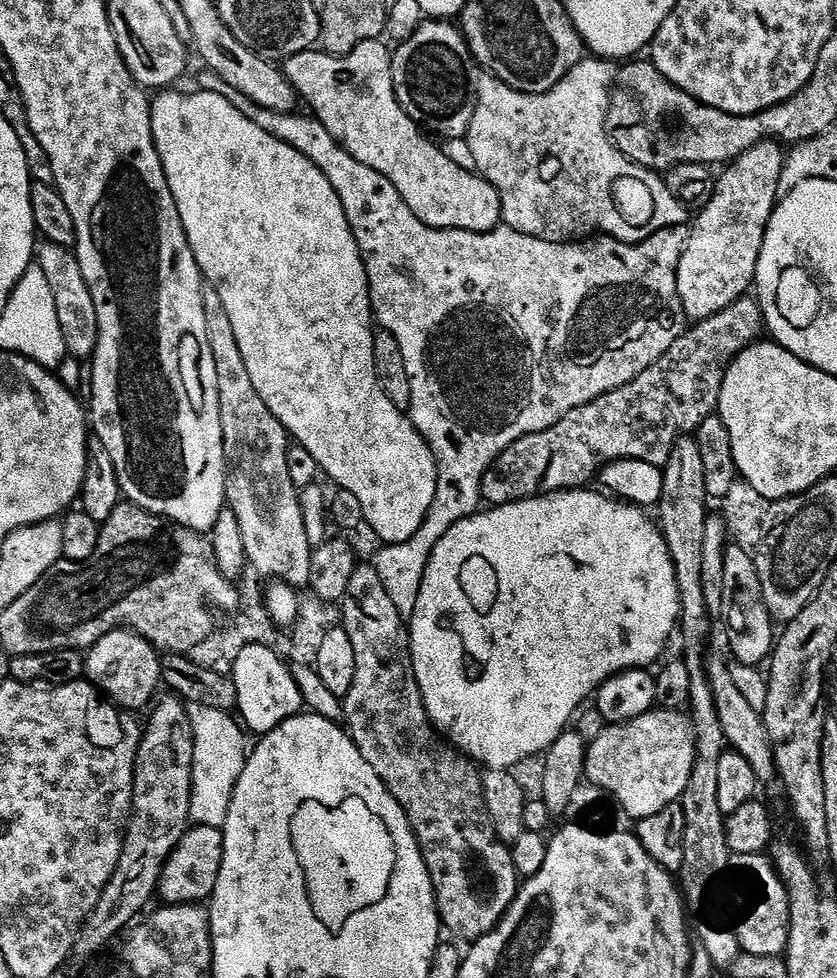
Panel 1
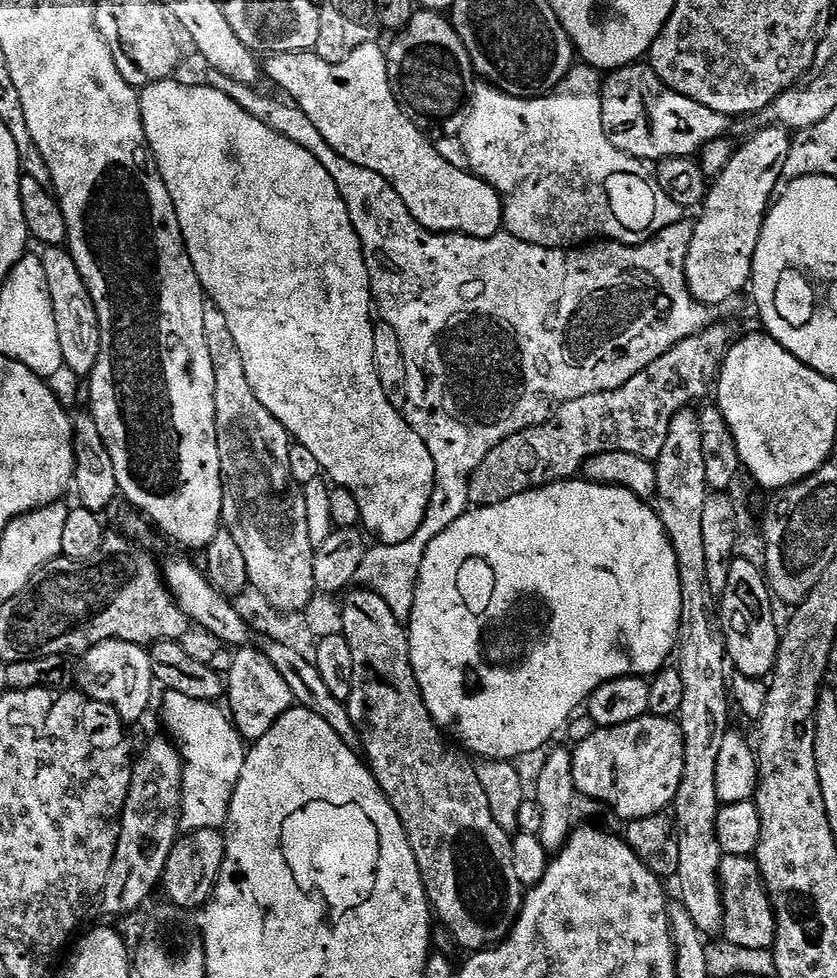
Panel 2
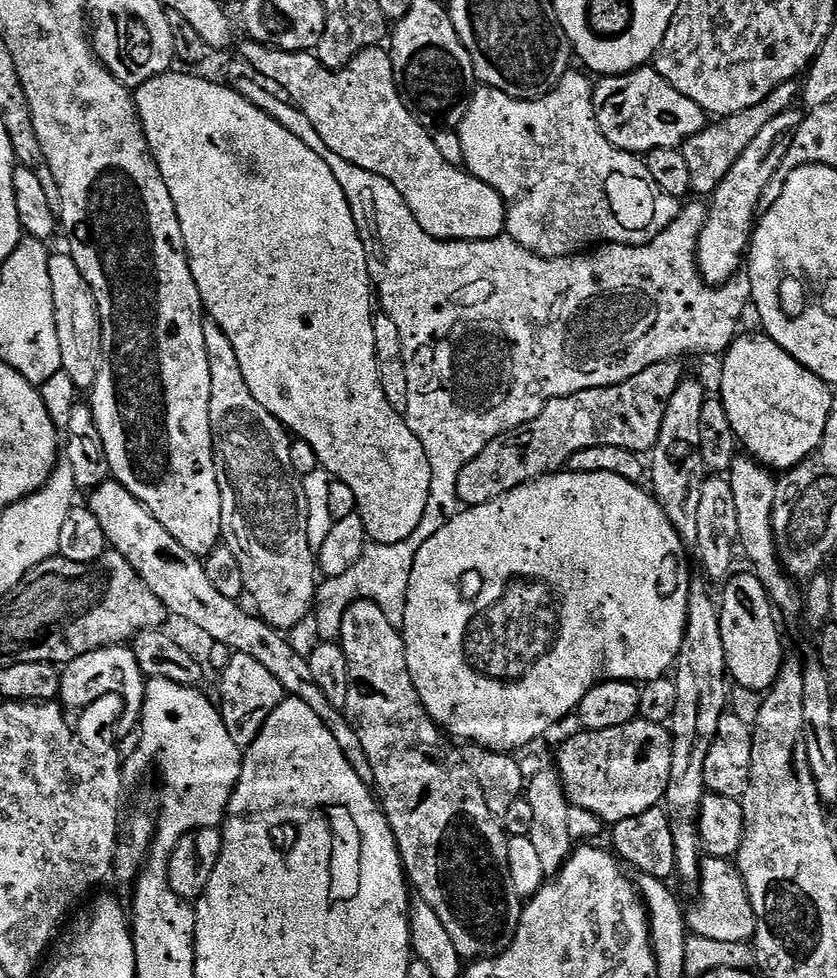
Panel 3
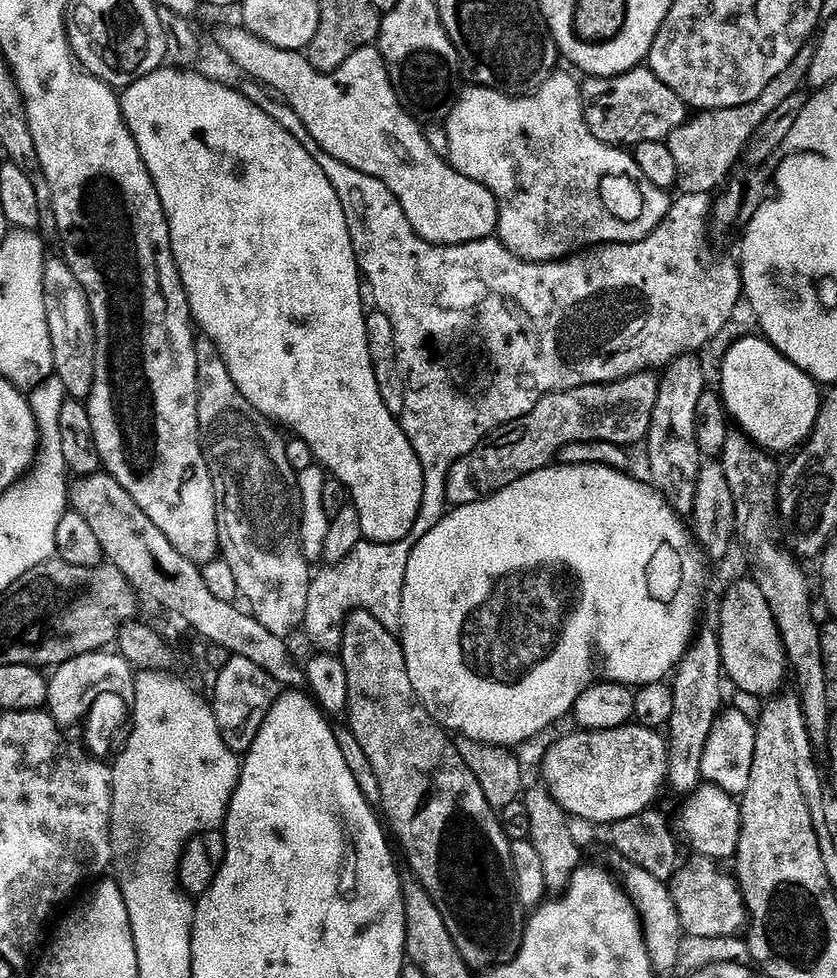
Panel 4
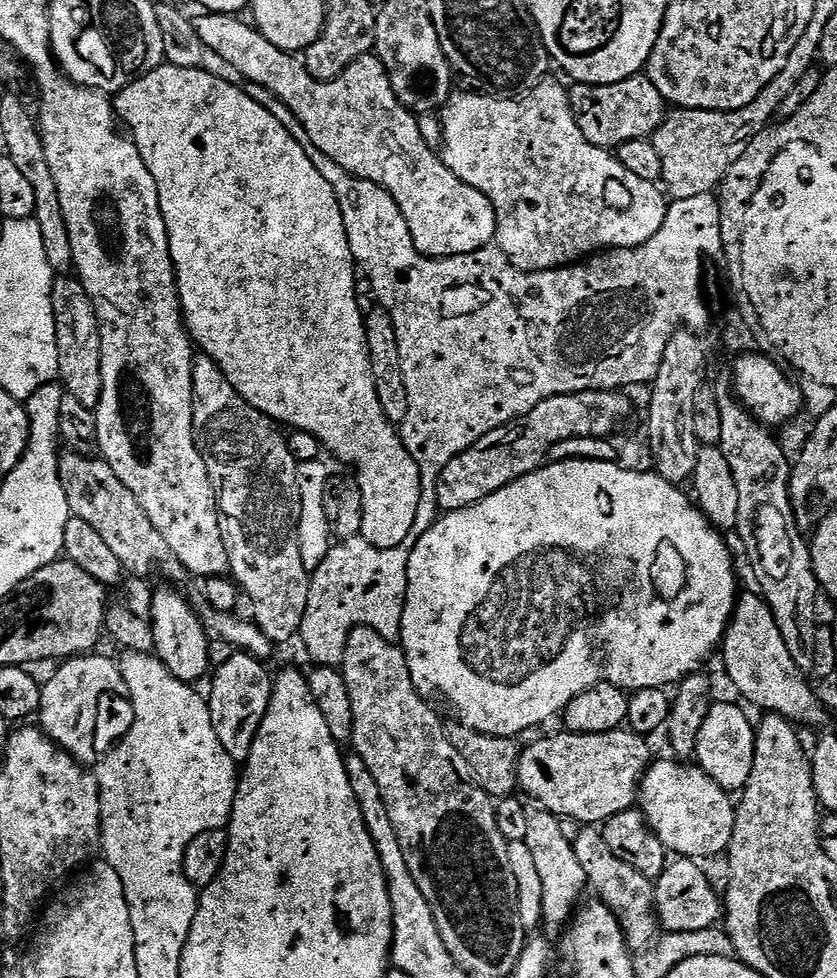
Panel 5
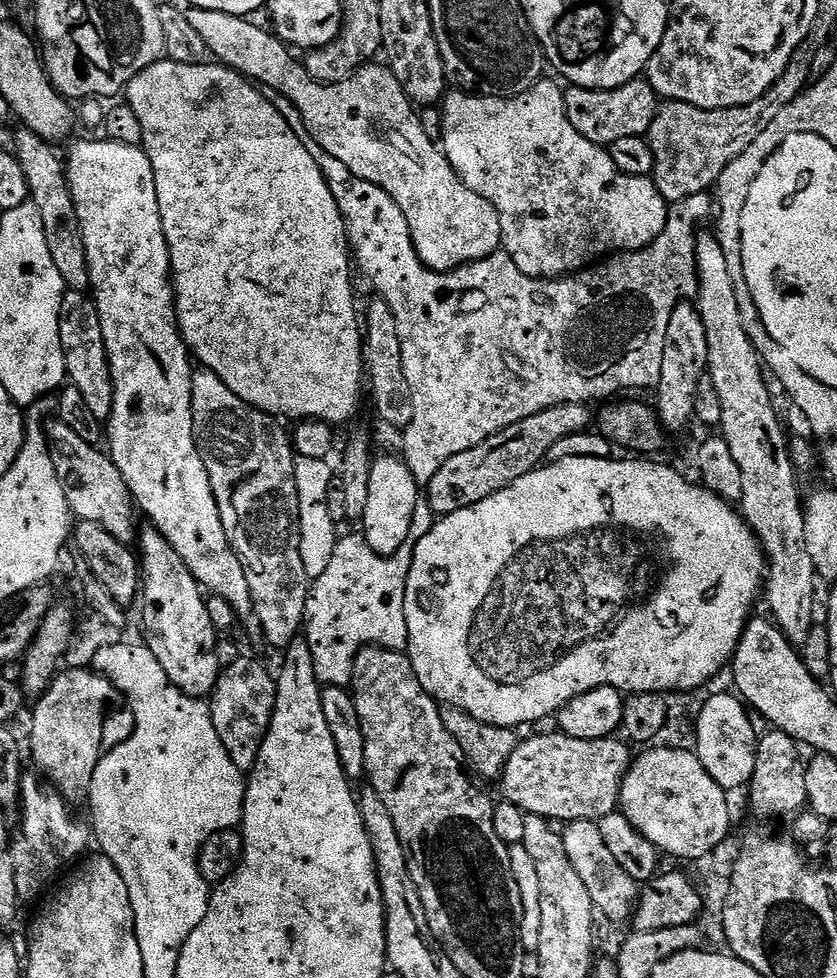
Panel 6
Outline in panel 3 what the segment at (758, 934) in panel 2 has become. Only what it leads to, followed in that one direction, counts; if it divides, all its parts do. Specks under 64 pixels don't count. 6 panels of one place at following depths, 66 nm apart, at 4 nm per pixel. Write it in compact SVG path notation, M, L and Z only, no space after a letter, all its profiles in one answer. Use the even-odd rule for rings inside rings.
M708 858L705 861L704 869L703 864L699 869L700 897L686 912L689 929L697 936L715 938L717 942L749 943L755 937L757 922L744 875L731 859Z

